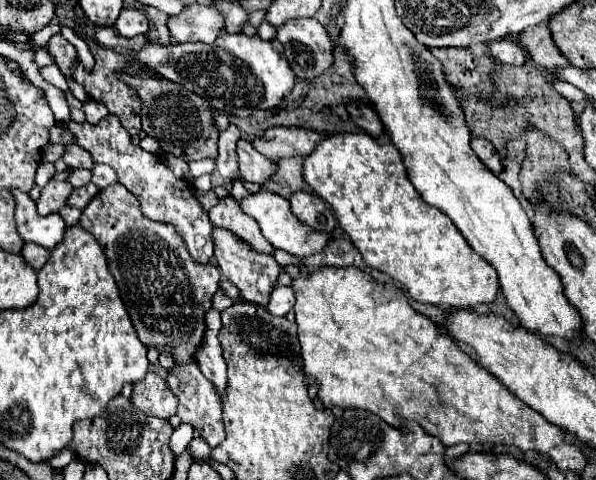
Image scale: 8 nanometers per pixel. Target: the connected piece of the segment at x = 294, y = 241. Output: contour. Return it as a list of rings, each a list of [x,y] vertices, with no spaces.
[[[257,191],[257,193],[251,193],[247,197],[243,197],[239,201],[241,209],[253,217],[257,223],[259,223],[259,229],[261,229],[261,235],[275,247],[275,249],[283,249],[295,257],[307,257],[307,255],[313,255],[313,253],[319,253],[329,241],[331,237],[329,235],[323,235],[323,233],[317,233],[305,225],[301,225],[293,213],[291,213],[291,207],[289,207],[289,201],[283,199],[281,195],[277,193],[271,193],[271,191]]]

